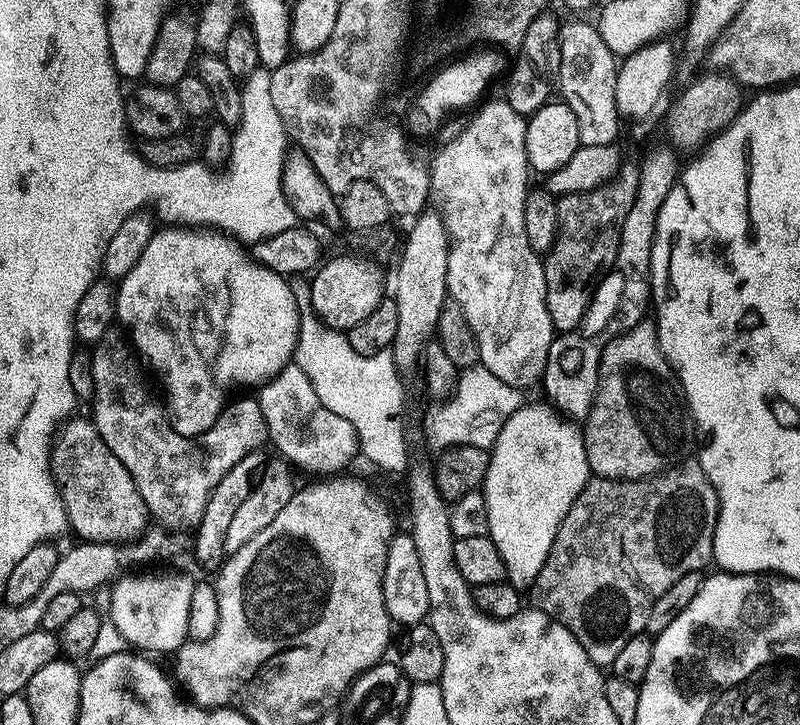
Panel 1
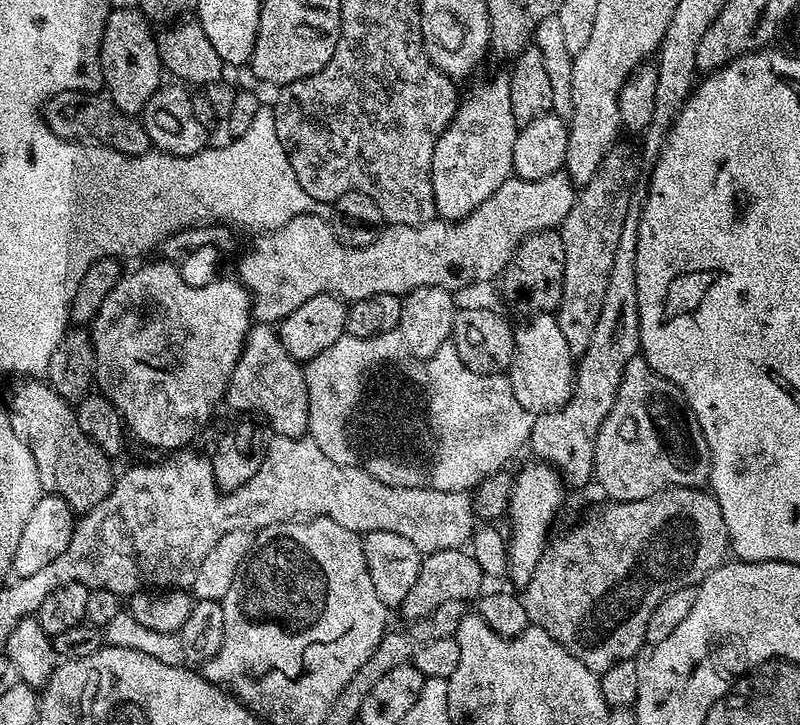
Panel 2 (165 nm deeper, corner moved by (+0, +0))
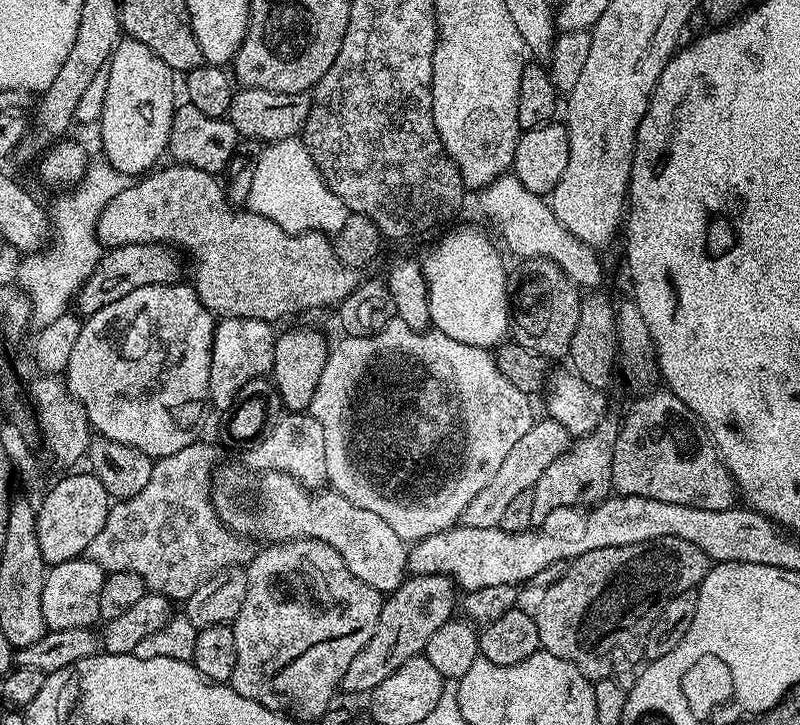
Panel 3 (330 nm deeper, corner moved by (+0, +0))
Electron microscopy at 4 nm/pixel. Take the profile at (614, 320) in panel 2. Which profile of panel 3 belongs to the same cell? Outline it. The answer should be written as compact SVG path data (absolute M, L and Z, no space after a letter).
M606 418L590 434L579 437L558 459L546 466L542 478L532 487L534 496L533 525L539 526L550 513L559 508L595 506L613 495L612 463L614 442L620 433L620 424Z

